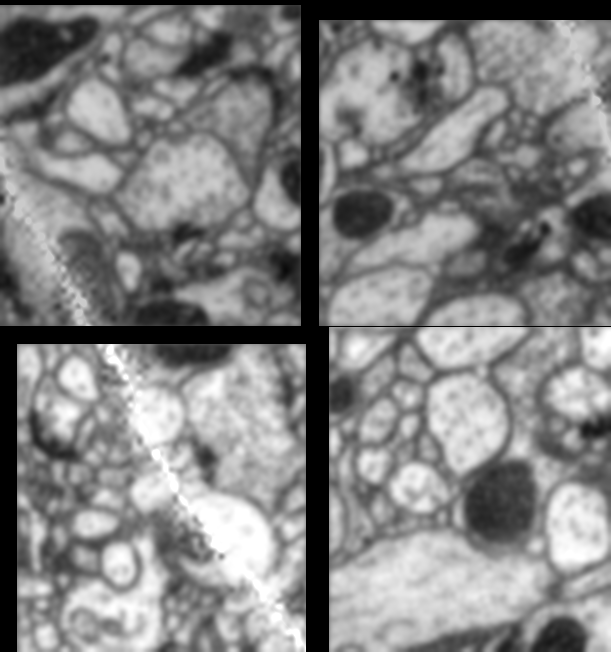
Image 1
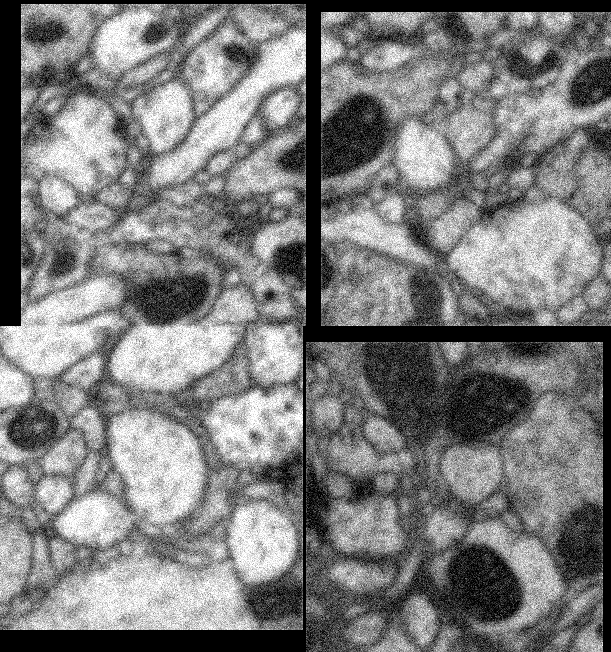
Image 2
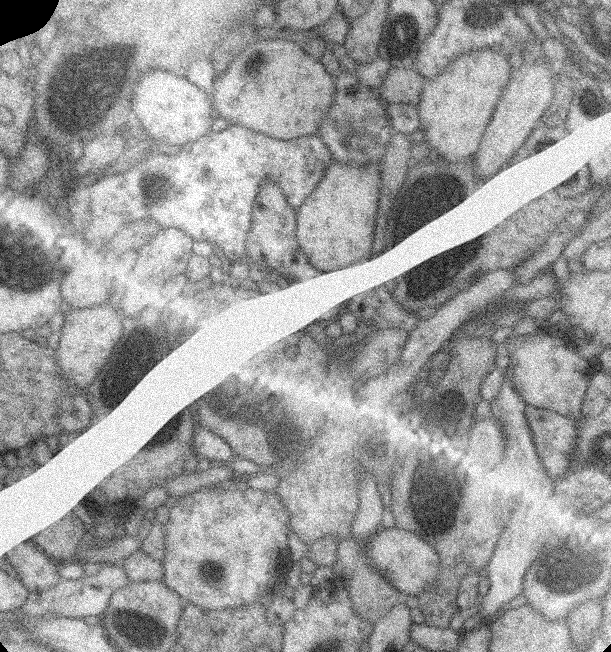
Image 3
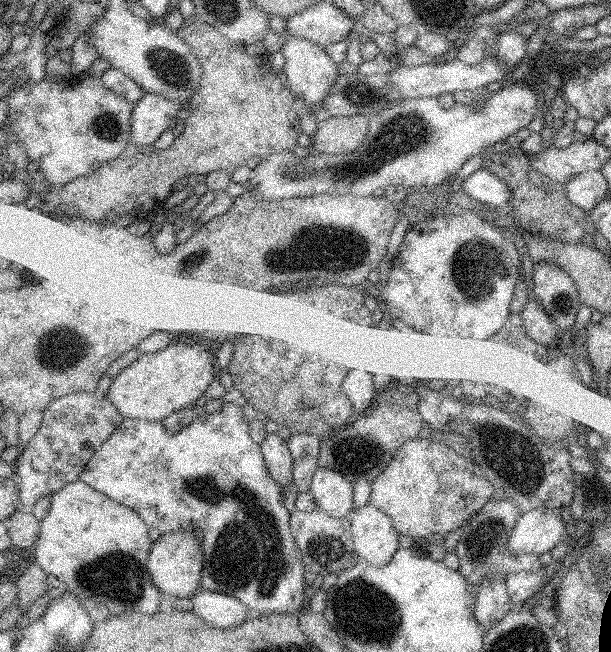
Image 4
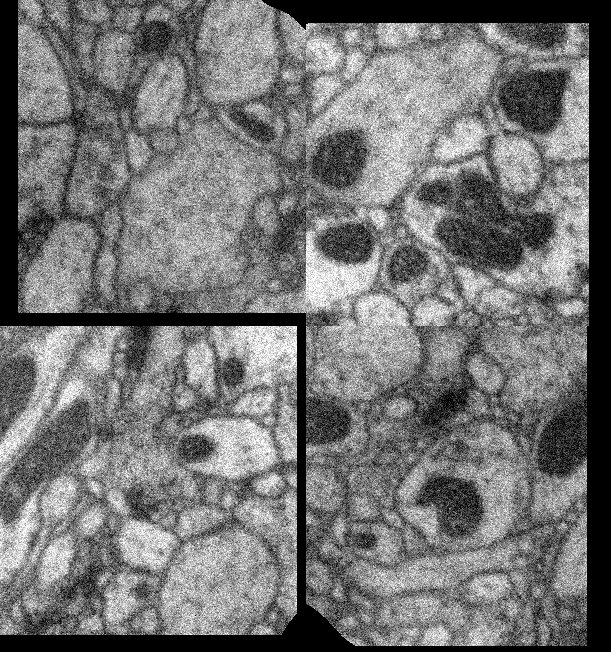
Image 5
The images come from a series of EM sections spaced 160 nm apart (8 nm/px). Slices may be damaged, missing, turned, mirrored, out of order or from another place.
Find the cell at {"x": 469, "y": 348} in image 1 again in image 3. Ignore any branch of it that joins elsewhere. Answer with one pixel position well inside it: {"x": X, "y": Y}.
{"x": 336, "y": 221}

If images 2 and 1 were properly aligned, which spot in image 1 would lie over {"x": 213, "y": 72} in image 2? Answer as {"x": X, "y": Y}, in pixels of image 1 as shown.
{"x": 506, "y": 34}

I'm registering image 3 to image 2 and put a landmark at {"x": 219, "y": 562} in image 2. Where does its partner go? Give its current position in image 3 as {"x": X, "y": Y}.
{"x": 180, "y": 64}

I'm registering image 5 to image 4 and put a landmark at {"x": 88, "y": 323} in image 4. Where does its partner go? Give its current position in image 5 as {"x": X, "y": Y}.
{"x": 161, "y": 257}

